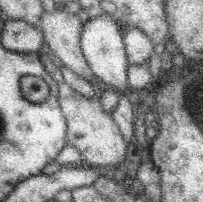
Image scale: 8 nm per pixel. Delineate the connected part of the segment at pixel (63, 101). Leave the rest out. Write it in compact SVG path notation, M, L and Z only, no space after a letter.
M65 82L59 83L59 103L62 109L62 116L66 119L67 133L66 133L66 146L74 146L80 156L83 158L83 165L90 167L111 167L116 164L121 168L121 175L125 173L124 161L126 161L126 155L128 151L128 143L122 136L122 131L116 126L116 123L112 120L111 114L104 111L98 97L92 97L92 99L86 99L82 95L74 92L72 87L69 87Z

